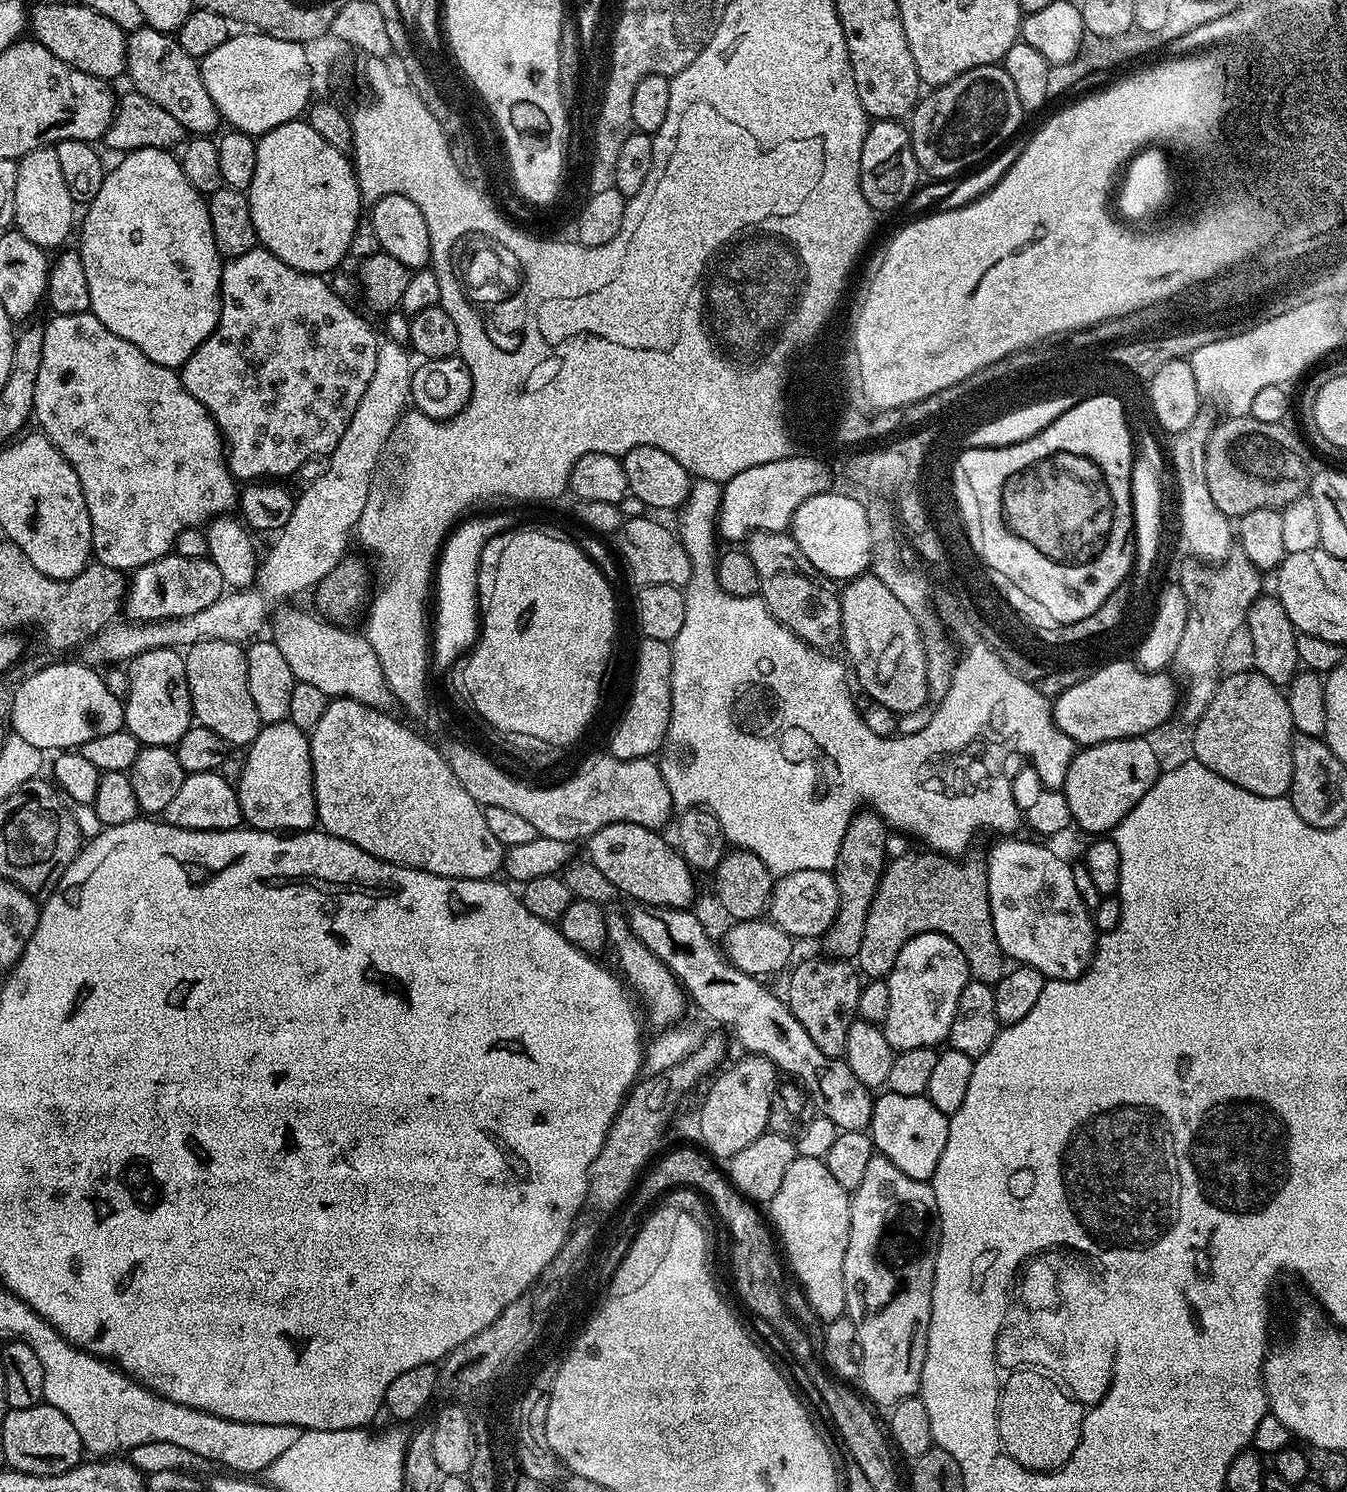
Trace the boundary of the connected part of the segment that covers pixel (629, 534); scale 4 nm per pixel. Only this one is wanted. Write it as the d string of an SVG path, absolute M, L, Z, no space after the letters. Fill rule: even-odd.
M645 514L638 518L627 518L620 525L616 544L620 547L620 556L624 559L624 568L636 586L674 586L687 589L692 577L692 563L688 551L682 546L679 535L664 524L651 520Z

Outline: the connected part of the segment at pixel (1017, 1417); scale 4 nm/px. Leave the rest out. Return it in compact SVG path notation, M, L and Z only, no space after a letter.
M998 1374L998 1380L1002 1384L996 1386L996 1391L1004 1392L1004 1396L995 1410L1000 1412L998 1420L1000 1420L1002 1436L1010 1450L1010 1460L1027 1476L1060 1475L1068 1464L1072 1464L1075 1451L1078 1450L1078 1442L1081 1438L1080 1419L1084 1414L1084 1406L1088 1406L1088 1400L1081 1399L1076 1392L1068 1392L1064 1388L1052 1386L1046 1378L1040 1378L1036 1374L1018 1374L1018 1376Z

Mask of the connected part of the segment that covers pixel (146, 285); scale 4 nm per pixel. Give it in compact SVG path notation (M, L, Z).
M143 148L125 152L117 159L120 161L113 168L111 165L105 171L104 181L98 194L94 194L94 198L86 206L85 212L88 213L84 216L84 225L81 228L79 225L80 245L78 245L78 251L82 258L82 266L86 269L86 283L90 289L90 311L98 318L98 322L102 322L102 326L106 326L106 330L118 334L118 338L126 338L126 342L138 346L138 350L142 350L142 354L146 354L146 358L158 362L158 366L180 370L190 358L190 354L194 354L194 350L198 350L198 346L202 346L202 342L206 342L206 338L210 338L210 334L216 328L220 317L222 257L214 242L214 230L210 226L207 199L198 190L194 190L194 186L190 186L186 174L182 174L179 159L172 155L171 151L163 148Z

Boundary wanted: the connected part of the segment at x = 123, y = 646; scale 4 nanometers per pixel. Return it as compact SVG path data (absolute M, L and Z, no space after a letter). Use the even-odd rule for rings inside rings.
M252 586L247 590L232 590L218 597L206 610L198 610L198 614L178 618L177 620L157 620L155 622L121 622L113 623L95 637L96 652L108 662L127 662L146 650L155 648L183 649L204 639L226 639L232 643L251 641L261 635L260 627L265 627L269 617L267 591L259 592L258 587Z

